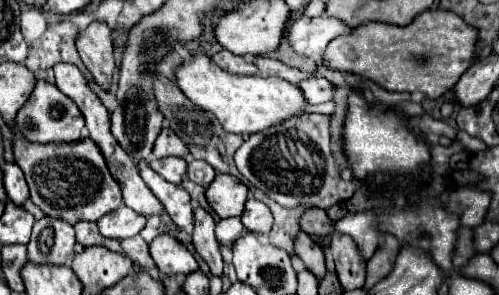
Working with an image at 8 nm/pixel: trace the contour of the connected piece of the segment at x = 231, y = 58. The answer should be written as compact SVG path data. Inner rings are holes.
M221 50L211 58L219 68L233 72L233 74L257 74L257 66L243 56L235 56L229 50Z

